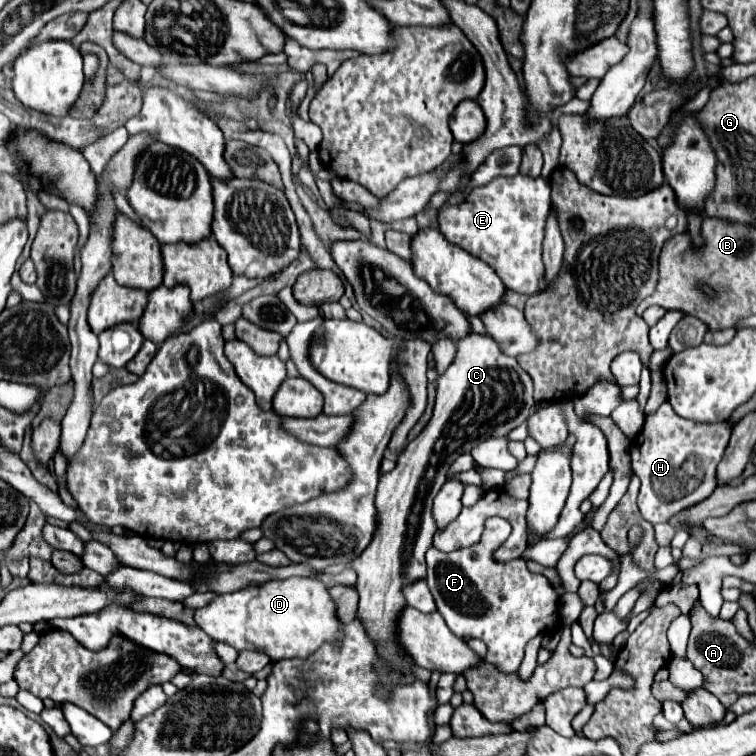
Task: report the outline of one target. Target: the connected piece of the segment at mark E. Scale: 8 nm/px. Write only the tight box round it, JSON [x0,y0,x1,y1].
[438,175,550,295]

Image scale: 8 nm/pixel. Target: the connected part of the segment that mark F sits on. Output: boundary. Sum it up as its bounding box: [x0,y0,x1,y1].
[426,517,560,673]

